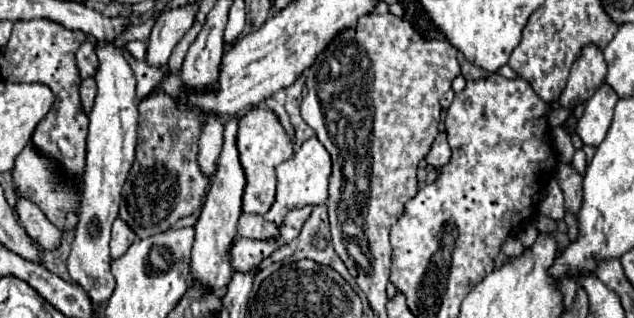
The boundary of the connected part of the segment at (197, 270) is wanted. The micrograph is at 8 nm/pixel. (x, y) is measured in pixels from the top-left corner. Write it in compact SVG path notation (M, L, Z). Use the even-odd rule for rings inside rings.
M230 119L224 125L224 147L218 163L218 171L212 179L210 191L206 195L206 201L200 211L200 219L196 223L196 239L192 245L192 281L202 281L206 289L214 289L214 293L224 293L226 285L232 279L230 269L230 245L234 243L234 237L238 235L236 225L238 217L242 215L242 193L244 193L244 171L240 165L240 157L236 151L236 119Z

